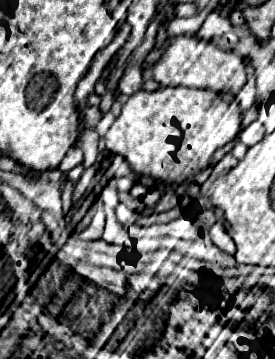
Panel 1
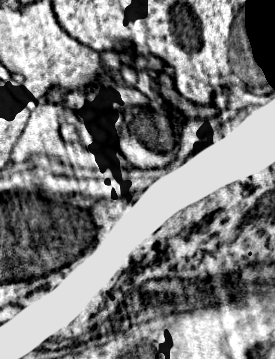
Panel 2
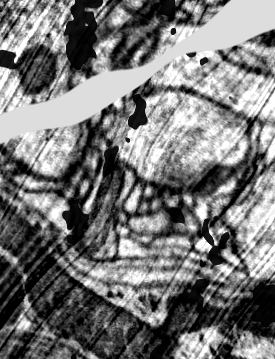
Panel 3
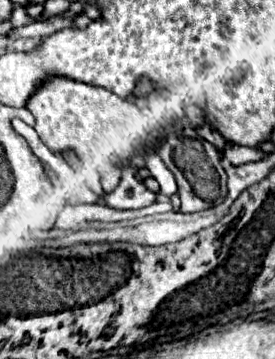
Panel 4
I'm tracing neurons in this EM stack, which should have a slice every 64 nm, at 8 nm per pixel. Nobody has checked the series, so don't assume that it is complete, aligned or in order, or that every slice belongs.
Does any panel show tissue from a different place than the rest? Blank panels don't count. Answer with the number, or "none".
none

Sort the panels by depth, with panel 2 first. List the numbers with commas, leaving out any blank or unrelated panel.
2, 4, 3, 1

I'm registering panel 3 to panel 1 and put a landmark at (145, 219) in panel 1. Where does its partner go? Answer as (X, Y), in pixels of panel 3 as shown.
(154, 237)

